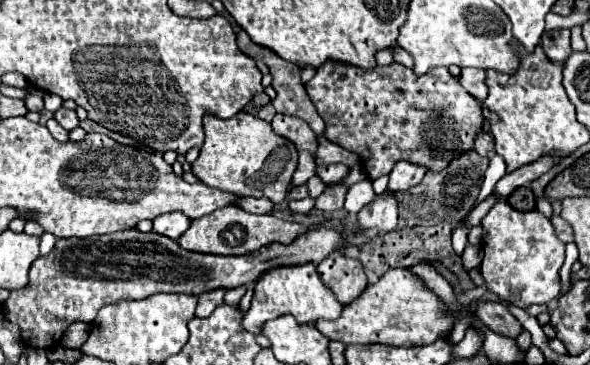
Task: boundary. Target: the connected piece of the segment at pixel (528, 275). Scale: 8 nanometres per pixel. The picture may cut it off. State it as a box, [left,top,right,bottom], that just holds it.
[482,201,564,307]

